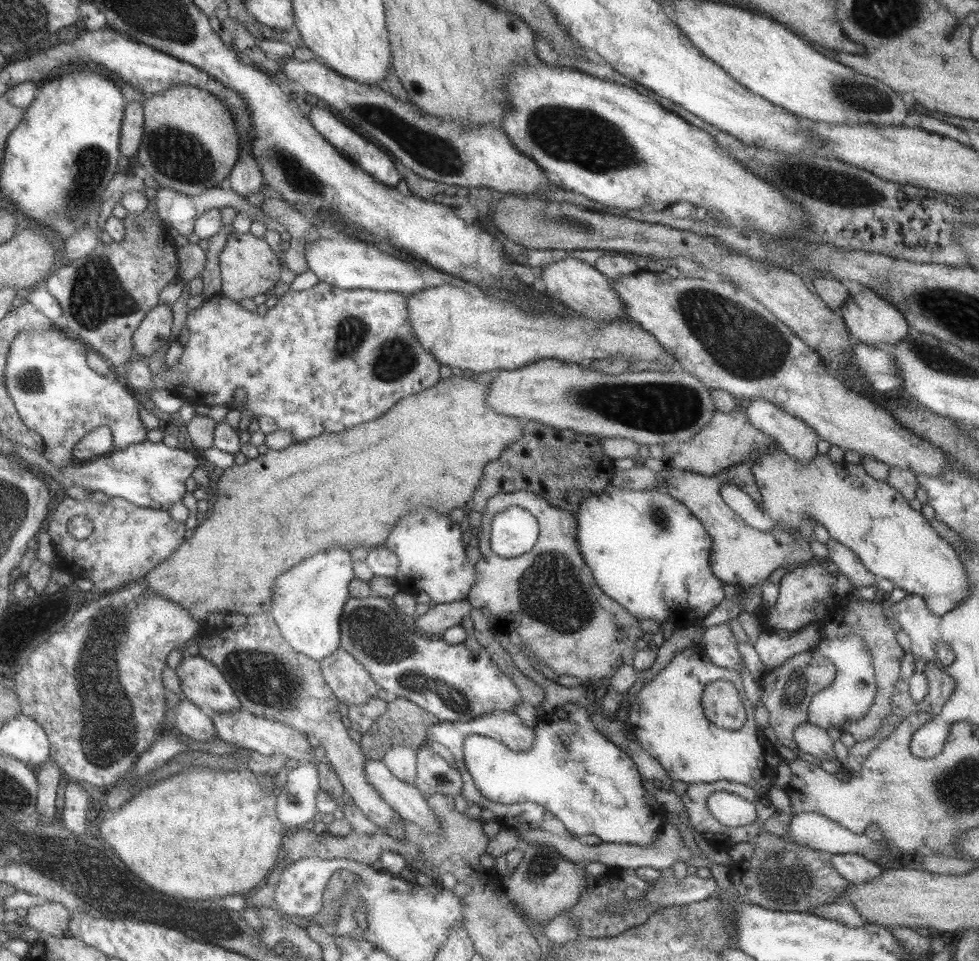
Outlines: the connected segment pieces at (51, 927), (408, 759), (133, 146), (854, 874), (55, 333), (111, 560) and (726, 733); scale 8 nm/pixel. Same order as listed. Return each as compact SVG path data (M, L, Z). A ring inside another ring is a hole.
M47 901L41 905L28 908L24 918L28 928L40 931L41 935L54 938L67 936L68 920L70 913L57 902Z
M407 744L392 745L382 756L391 774L407 784L413 785L416 779L415 748Z
M131 101L125 107L119 135L119 152L130 159L137 154L143 136L144 114L142 103Z
M830 854L829 863L837 874L850 884L864 884L882 874L875 861L867 860L858 854Z
M51 325L47 330L23 330L23 332L17 332L17 336L13 336L11 344L9 344L9 354L5 356L5 366L3 368L3 382L5 384L5 389L11 398L11 401L14 403L16 412L22 421L22 424L29 428L30 431L35 432L37 435L41 436L44 442L44 458L45 461L48 461L53 467L57 469L64 468L67 465L67 462L72 460L72 449L74 444L83 438L83 435L88 434L99 426L107 426L112 435L113 447L116 450L124 450L130 444L135 444L143 442L146 439L147 430L143 426L141 420L138 416L138 402L136 400L136 394L129 388L122 387L117 383L117 378L113 376L103 376L97 375L91 368L89 368L85 362L85 356L89 348L85 346L80 340L73 340L67 338L61 330L55 330Z
M63 496L57 508L51 514L49 523L45 523L43 528L50 537L54 552L59 556L59 566L76 578L88 578L92 582L93 588L99 588L99 592L112 592L115 588L121 588L127 582L141 580L146 572L149 572L157 563L164 562L171 552L177 550L184 541L186 528L183 523L175 523L166 510L155 510L135 506L132 502L119 497L107 497L106 502L93 502L90 498L75 500L68 496ZM73 516L87 516L90 518L94 529L90 537L86 539L75 539L67 533L67 524Z
M697 645L686 647L667 662L665 668L639 689L631 707L627 724L629 730L635 734L639 744L665 769L667 777L673 780L680 780L685 784L691 783L710 783L716 780L728 780L734 783L741 783L755 789L755 792L765 796L769 786L772 784L774 768L779 765L779 757L775 751L775 744L771 743L762 732L762 728L755 725L753 710L755 704L745 697L742 687L742 679L737 672L730 669L722 669L711 663L704 656L701 648ZM714 680L727 680L732 682L739 693L743 703L746 720L741 728L727 730L716 727L703 715L702 705L700 704L701 693L704 686Z

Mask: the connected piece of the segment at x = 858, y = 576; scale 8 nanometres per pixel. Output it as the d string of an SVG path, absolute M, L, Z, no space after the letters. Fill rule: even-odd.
M829 538L826 542L827 557L846 578L852 583L852 587L870 587L875 584L875 575L871 574L857 555L845 545Z

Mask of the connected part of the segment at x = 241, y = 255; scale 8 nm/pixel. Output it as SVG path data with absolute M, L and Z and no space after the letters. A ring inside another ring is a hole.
M235 230L229 232L223 250L218 256L220 272L220 294L239 302L242 298L252 299L255 294L265 294L265 290L274 288L279 281L279 268L281 261L262 238L253 236L250 232L239 233Z

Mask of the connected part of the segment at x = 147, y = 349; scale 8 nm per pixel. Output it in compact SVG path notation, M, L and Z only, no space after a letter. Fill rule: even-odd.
M158 302L155 307L149 309L133 332L131 336L133 352L140 354L146 362L157 348L168 341L169 330L171 330L171 307Z

